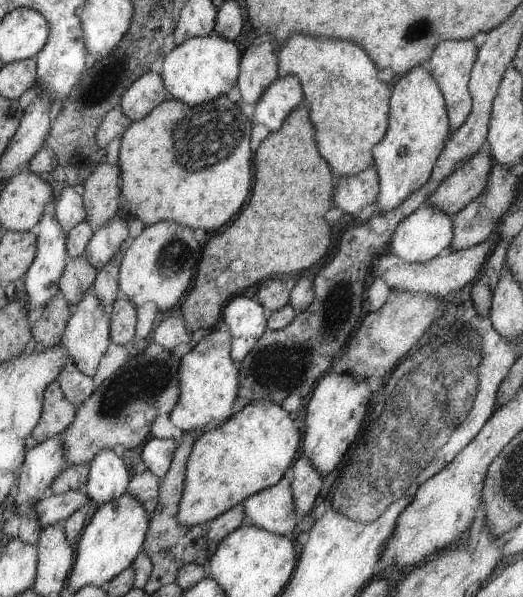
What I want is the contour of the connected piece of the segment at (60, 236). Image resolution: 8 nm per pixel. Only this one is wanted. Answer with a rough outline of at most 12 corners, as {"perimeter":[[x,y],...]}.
{"perimeter":[[40,220],[39,251],[23,275],[29,303],[45,309],[67,267],[67,232]]}

